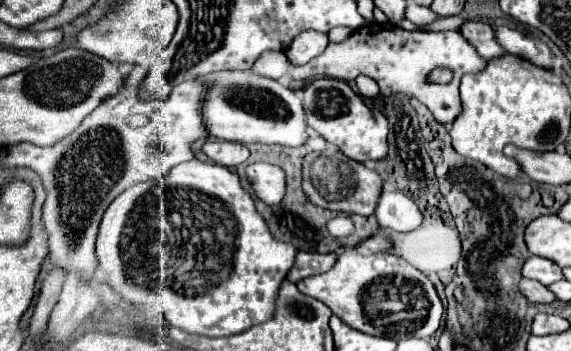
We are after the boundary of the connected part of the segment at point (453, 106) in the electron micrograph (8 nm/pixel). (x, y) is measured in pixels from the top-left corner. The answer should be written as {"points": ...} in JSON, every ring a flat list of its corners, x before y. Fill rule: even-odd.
{"points":[[371,23,361,29,357,29,347,41,343,43,329,43,327,49,311,59,305,67,293,67,283,51,267,51,263,53,257,63,253,65,253,71,263,77,289,77,299,83,309,83,321,77,329,79,341,79,341,81,353,81,357,75,373,77,381,89,381,95,391,93,405,93,415,99,419,99,425,107,431,109,435,119,443,125,449,125,461,111,461,99,459,99,459,85,461,77,467,73,479,73,487,67,487,59,483,59,467,39,459,31,437,31,437,33,411,33,401,27,395,27,391,23],[435,67,451,67,455,71,455,77,447,85,429,83,427,75]]}

